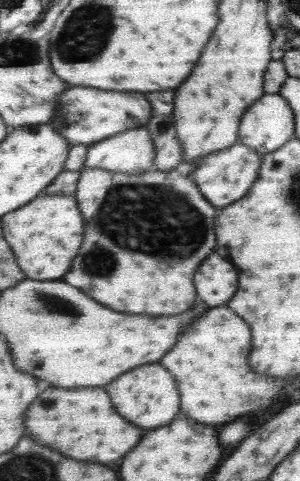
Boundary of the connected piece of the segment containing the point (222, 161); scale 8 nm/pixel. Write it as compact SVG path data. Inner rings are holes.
M237 142L223 150L202 156L190 173L186 171L186 175L196 184L201 196L218 209L239 200L247 192L257 176L260 164L261 159L257 152Z

